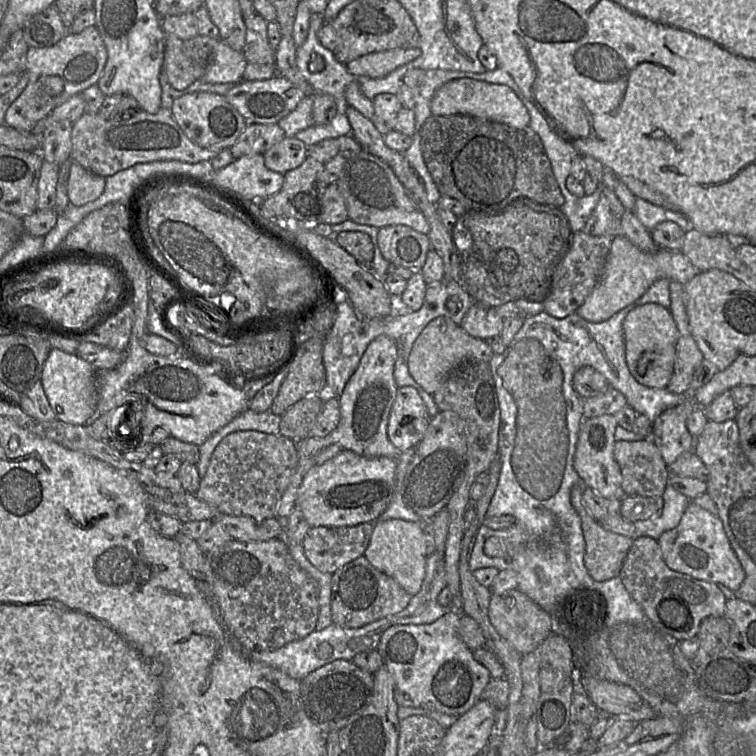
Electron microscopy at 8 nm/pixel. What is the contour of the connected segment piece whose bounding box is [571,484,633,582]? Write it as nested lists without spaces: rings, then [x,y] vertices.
[[[583,484],[577,485],[571,490],[571,504],[578,513],[579,524],[585,539],[584,565],[590,577],[602,582],[619,576],[623,562],[633,543],[633,539],[605,530],[600,523],[591,517],[585,510],[581,496],[587,488]]]

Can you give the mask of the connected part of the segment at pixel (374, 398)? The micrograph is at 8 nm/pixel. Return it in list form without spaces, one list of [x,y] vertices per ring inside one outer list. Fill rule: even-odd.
[[[385,335],[376,337],[366,348],[356,371],[338,398],[340,420],[336,429],[323,438],[309,436],[295,441],[299,460],[290,483],[278,503],[276,516],[278,519],[287,519],[295,508],[297,492],[303,478],[316,465],[315,456],[323,448],[338,444],[344,450],[353,451],[364,457],[398,457],[400,452],[387,435],[389,414],[398,389],[394,380],[396,359],[397,349],[394,340]]]

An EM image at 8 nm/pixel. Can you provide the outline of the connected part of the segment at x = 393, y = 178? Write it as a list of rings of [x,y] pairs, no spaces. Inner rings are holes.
[[[362,150],[346,160],[337,183],[344,197],[349,220],[378,228],[405,225],[419,233],[429,234],[430,225],[425,216],[409,197],[391,167],[380,158]]]

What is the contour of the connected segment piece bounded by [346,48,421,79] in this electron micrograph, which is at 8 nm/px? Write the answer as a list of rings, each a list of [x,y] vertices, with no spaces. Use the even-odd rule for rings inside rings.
[[[419,48],[373,52],[348,62],[346,68],[349,73],[356,76],[376,79],[384,77],[396,68],[415,60],[420,54]]]

